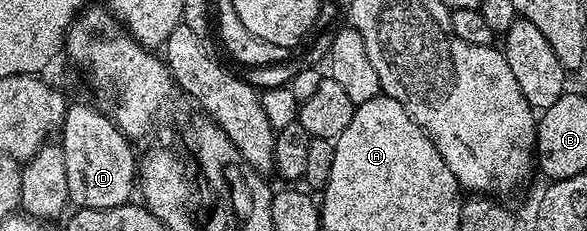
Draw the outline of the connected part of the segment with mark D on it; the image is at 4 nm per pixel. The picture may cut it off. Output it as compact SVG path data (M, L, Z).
M69 102L68 112L64 114L64 124L60 126L58 132L62 157L66 157L66 185L70 188L68 197L77 208L117 207L129 202L138 187L138 155L132 152L133 144L120 132L120 128L105 112L104 115L98 108L91 107L88 103Z

